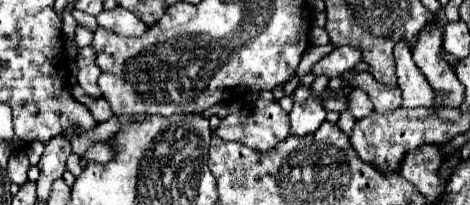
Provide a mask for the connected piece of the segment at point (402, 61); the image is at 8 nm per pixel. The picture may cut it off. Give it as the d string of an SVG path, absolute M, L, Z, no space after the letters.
M399 40L395 44L393 54L395 54L399 88L403 92L403 106L405 108L415 108L415 106L431 108L431 104L433 104L433 88L425 80L423 72L419 72L419 68L415 66L409 42Z

